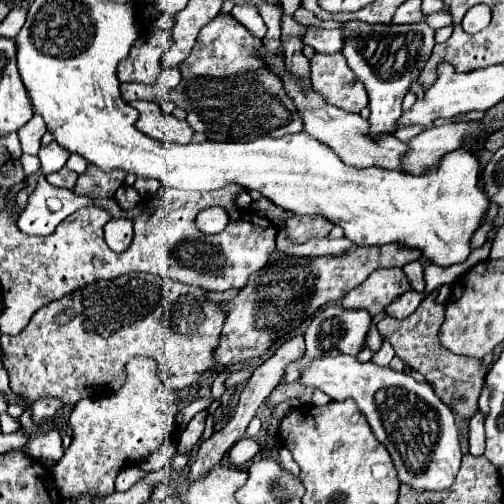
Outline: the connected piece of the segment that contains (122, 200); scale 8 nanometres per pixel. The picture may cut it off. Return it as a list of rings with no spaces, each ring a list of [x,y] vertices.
[[[120,187],[114,195],[114,201],[122,207],[122,209],[134,209],[140,203],[140,195],[136,193],[134,187]]]

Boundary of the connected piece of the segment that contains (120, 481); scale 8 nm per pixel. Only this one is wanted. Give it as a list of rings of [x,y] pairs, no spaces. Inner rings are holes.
[[[130,466],[122,469],[115,481],[115,491],[125,492],[129,490],[134,483],[140,481],[146,476],[146,472],[139,469],[137,466]]]

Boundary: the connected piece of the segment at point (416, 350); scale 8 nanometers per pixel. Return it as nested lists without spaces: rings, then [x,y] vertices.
[[[428,295],[420,307],[416,309],[416,313],[412,313],[410,317],[398,321],[392,317],[384,317],[378,323],[378,331],[380,335],[384,335],[392,347],[396,349],[396,355],[414,371],[420,371],[426,381],[430,381],[434,385],[436,395],[454,411],[458,413],[462,419],[472,419],[478,413],[478,397],[482,393],[484,387],[484,379],[488,373],[488,367],[482,365],[482,359],[476,357],[462,357],[462,355],[454,355],[448,349],[442,349],[438,345],[438,329],[444,323],[444,305],[434,303],[434,297]]]

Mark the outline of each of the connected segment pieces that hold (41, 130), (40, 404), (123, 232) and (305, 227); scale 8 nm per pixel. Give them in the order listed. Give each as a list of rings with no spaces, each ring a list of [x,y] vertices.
[[[34,115],[24,127],[18,129],[18,137],[20,137],[20,143],[22,143],[22,153],[28,153],[28,155],[38,155],[40,151],[40,139],[42,135],[46,133],[46,125],[42,121],[42,117]]]
[[[40,397],[38,401],[32,401],[30,403],[30,409],[32,409],[32,419],[36,423],[40,421],[48,421],[56,415],[58,409],[62,409],[64,403],[60,399],[54,399],[54,397]]]
[[[112,219],[104,227],[104,239],[114,251],[124,251],[132,243],[134,231],[130,219]]]
[[[292,217],[290,221],[286,221],[288,225],[288,237],[294,243],[304,243],[312,237],[324,239],[330,235],[332,231],[332,221],[328,221],[328,217]]]

